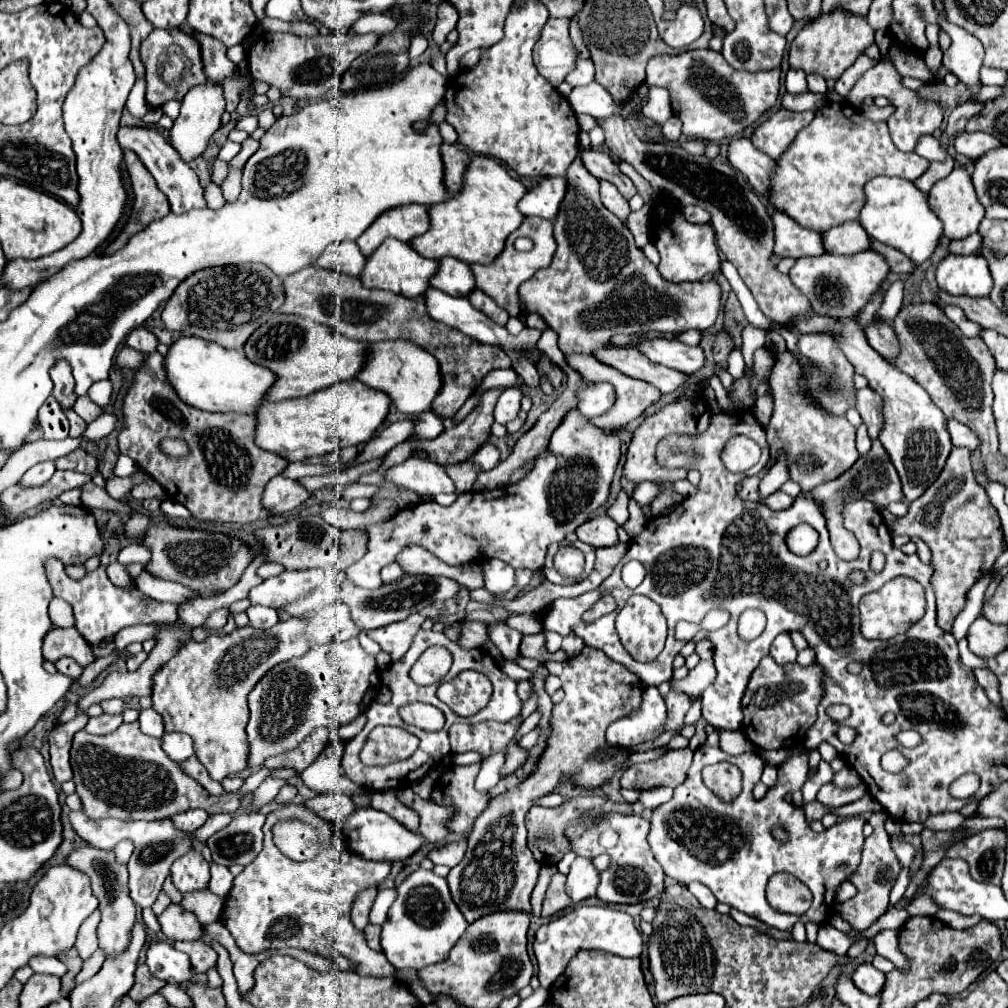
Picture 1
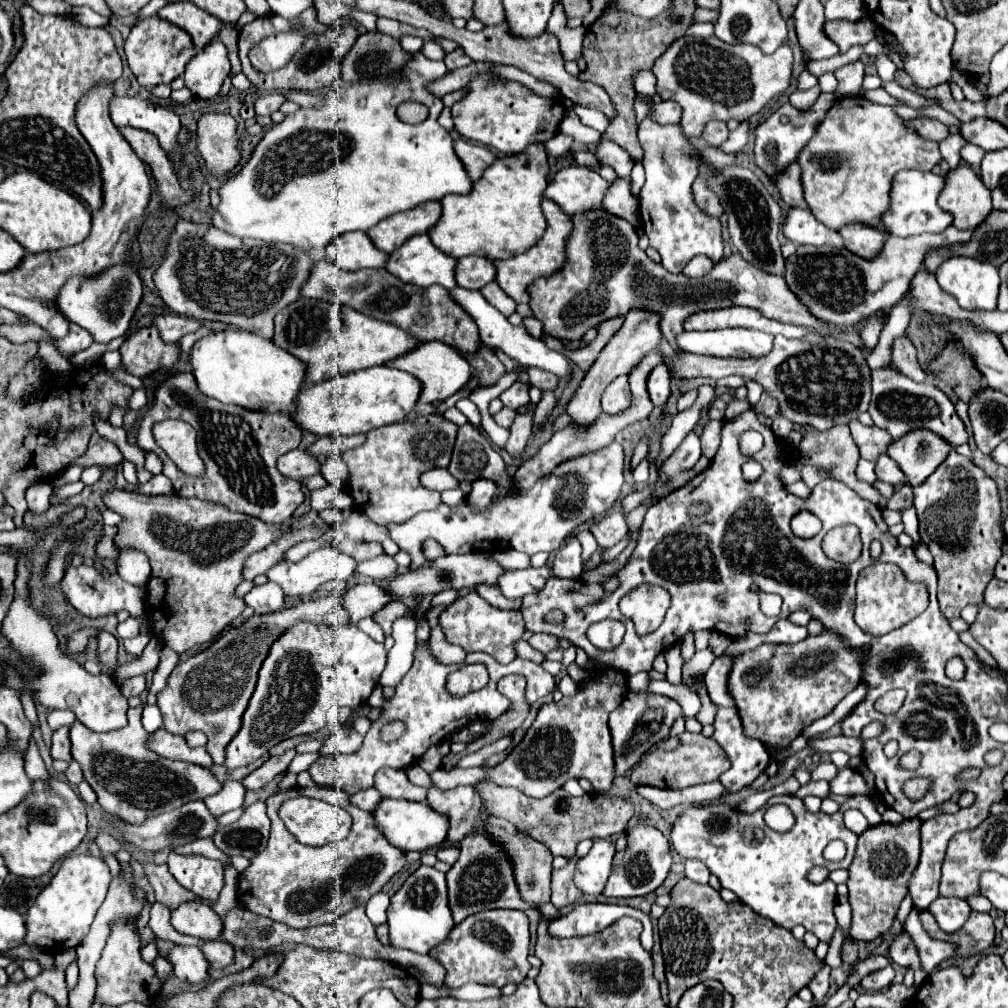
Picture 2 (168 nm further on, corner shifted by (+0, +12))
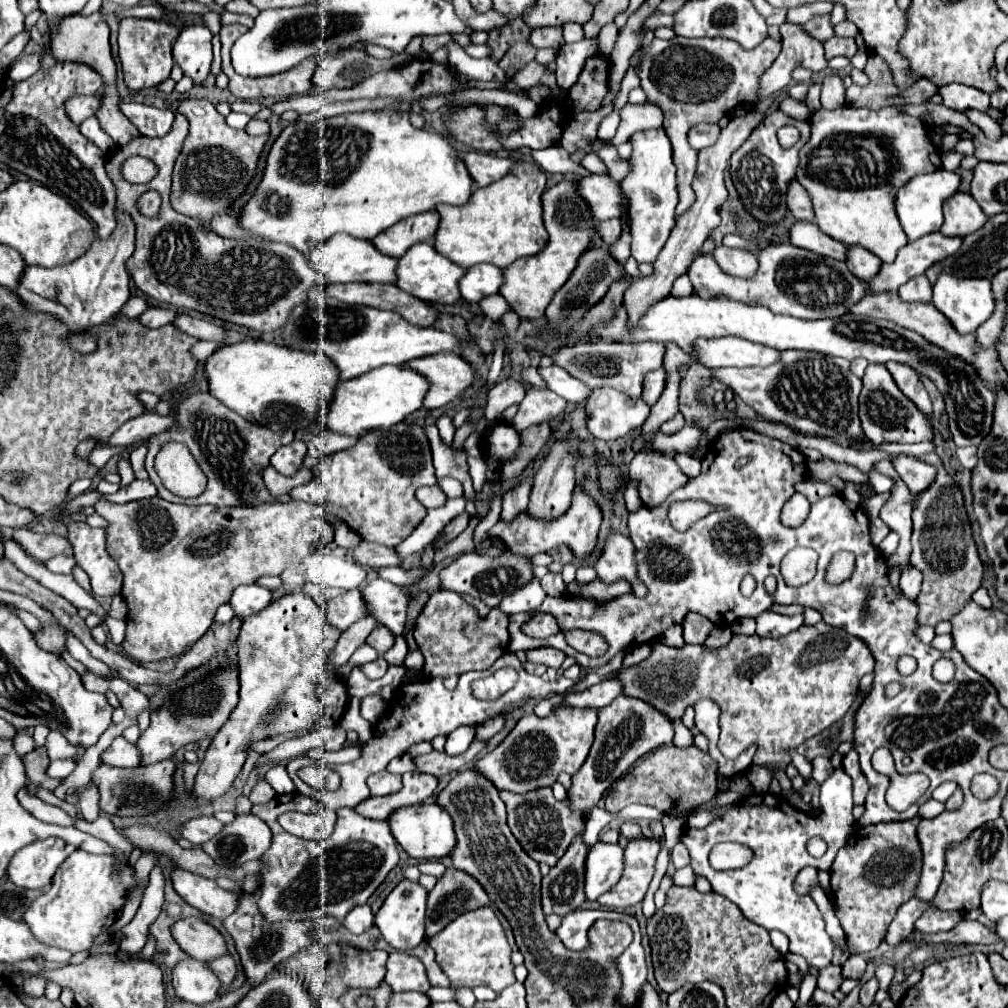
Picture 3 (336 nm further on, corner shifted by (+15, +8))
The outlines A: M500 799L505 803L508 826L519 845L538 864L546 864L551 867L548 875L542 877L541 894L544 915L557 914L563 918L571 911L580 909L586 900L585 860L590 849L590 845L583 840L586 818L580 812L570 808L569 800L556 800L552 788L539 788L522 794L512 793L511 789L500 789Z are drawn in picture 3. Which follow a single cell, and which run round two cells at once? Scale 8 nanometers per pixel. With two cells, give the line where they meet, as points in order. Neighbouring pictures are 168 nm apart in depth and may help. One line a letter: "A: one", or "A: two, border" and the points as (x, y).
A: two, border (582, 832), (568, 844), (563, 855), (553, 867)

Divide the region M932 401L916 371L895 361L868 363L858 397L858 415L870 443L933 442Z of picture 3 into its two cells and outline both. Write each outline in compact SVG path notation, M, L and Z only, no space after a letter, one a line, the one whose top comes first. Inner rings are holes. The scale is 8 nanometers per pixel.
M888 361L885 367L904 395L917 406L921 413L932 418L932 401L917 372L907 365L895 361Z
M868 363L862 378L858 397L858 415L862 429L870 443L919 443L933 442L932 420L921 413L917 406L897 387L885 364Z

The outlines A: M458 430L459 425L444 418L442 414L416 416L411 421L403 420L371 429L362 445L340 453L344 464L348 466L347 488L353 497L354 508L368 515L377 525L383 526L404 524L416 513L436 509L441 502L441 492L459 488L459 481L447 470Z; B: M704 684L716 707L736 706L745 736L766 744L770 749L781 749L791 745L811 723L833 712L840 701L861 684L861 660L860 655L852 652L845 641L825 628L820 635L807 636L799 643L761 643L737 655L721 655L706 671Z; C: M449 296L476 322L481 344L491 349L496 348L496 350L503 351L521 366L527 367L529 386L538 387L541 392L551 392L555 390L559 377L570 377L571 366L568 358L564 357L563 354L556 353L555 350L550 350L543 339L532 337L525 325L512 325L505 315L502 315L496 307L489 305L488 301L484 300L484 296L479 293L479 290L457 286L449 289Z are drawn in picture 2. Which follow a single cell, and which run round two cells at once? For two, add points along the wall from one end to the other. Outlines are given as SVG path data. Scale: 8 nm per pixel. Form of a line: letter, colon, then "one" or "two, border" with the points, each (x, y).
A: two, border (446, 468), (431, 467), (419, 477), (419, 481), (425, 487), (440, 492)
B: two, border (736, 655), (732, 660), (727, 681), (727, 690), (731, 694), (735, 705)
C: two, border (527, 368), (529, 366), (544, 368), (553, 372), (558, 377)

